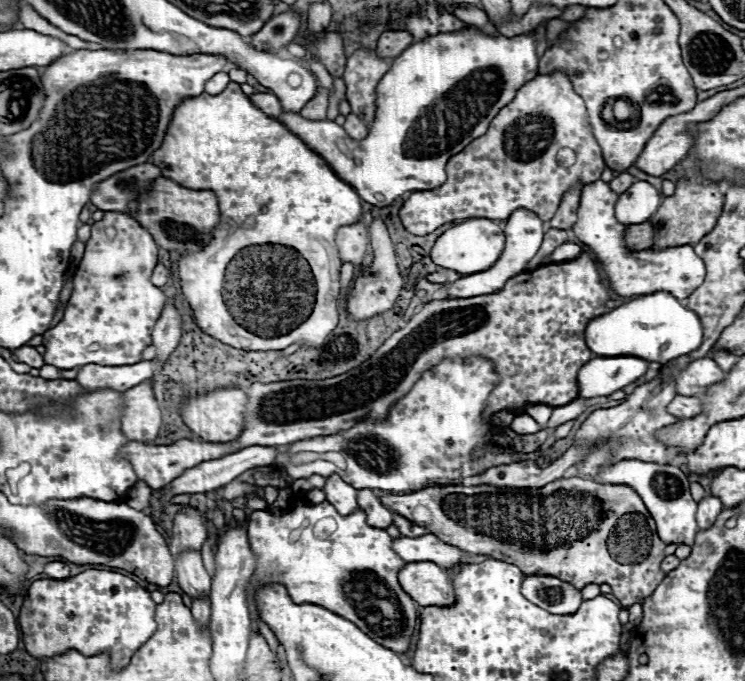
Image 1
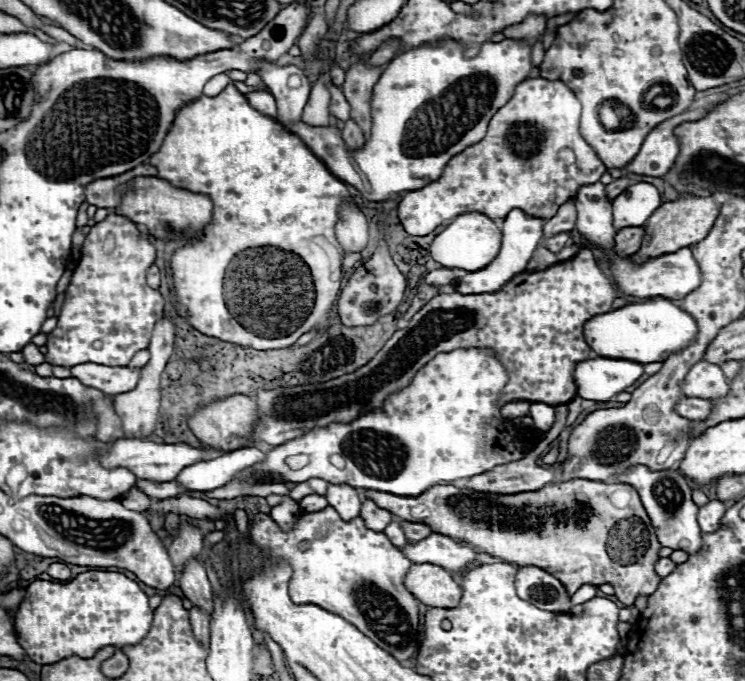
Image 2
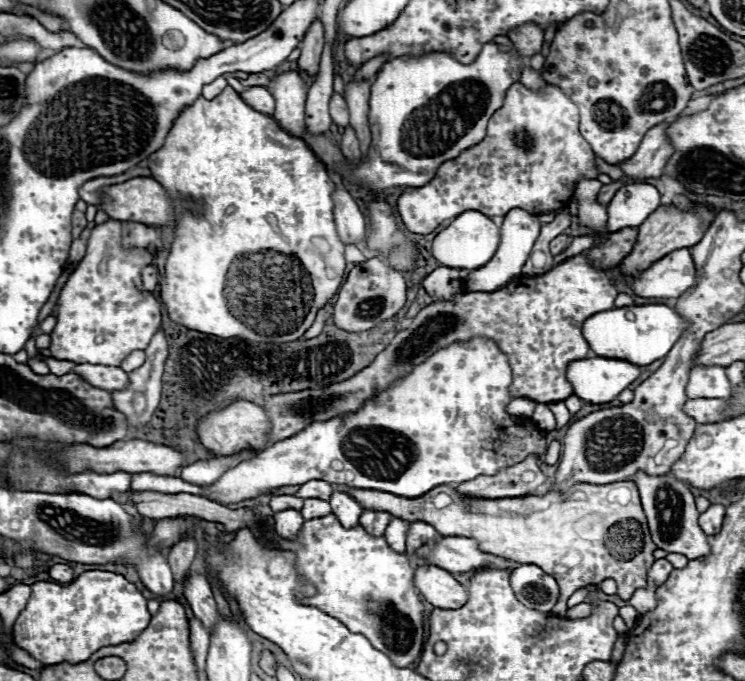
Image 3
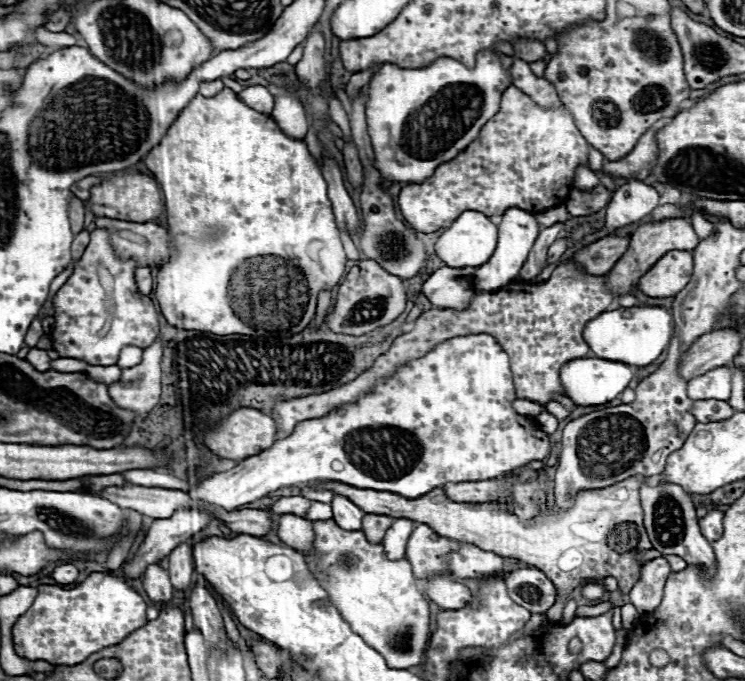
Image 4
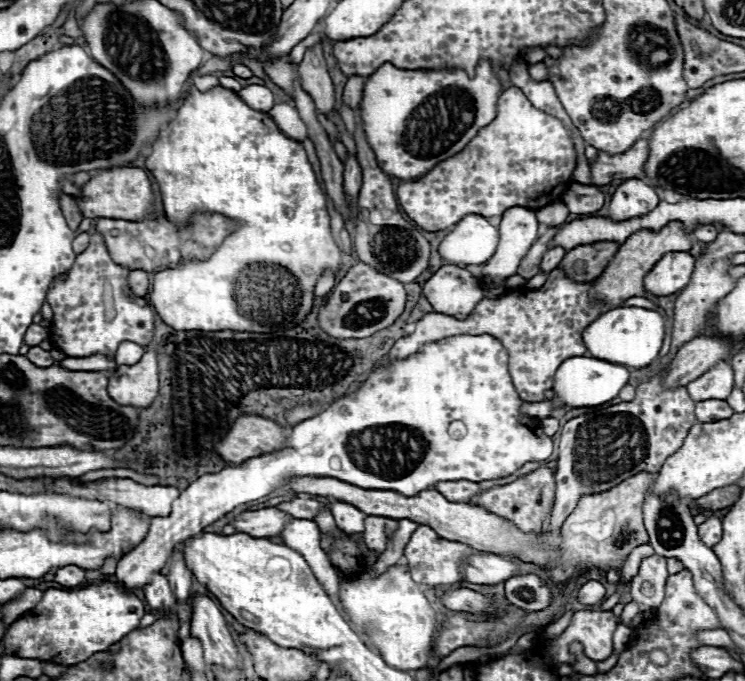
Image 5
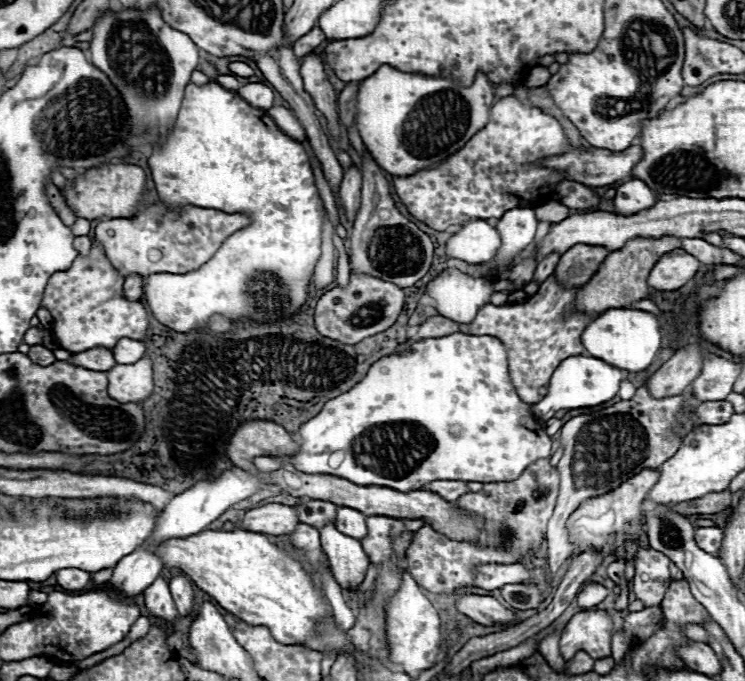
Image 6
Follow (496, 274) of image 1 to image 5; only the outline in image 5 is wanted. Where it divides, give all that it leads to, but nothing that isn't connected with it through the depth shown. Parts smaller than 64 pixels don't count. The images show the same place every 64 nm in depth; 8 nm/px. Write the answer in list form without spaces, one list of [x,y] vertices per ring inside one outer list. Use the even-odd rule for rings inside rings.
[[[514,206],[514,208],[506,210],[504,216],[502,216],[502,222],[500,222],[498,248],[496,248],[494,256],[490,258],[490,262],[484,264],[484,268],[478,276],[478,280],[482,282],[482,288],[486,288],[486,290],[502,288],[506,278],[516,274],[516,270],[520,266],[520,260],[526,256],[526,252],[536,242],[536,238],[538,238],[538,222],[536,222],[536,214],[532,210],[526,210],[526,208],[520,208],[520,206]]]

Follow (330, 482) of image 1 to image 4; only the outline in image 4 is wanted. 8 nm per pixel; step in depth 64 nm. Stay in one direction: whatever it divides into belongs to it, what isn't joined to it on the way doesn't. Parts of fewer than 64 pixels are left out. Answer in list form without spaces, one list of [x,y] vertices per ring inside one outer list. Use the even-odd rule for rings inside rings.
[[[336,494],[332,500],[332,510],[334,510],[334,520],[338,526],[344,530],[360,530],[362,528],[362,516],[364,512],[350,502],[346,496]]]

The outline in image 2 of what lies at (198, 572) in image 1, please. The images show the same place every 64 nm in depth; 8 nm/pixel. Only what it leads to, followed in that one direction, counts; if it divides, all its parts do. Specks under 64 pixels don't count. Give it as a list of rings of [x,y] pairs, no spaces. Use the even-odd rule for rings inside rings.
[[[190,558],[186,566],[180,570],[180,588],[184,596],[194,604],[204,608],[206,612],[212,612],[212,588],[210,580],[206,576],[206,570],[198,558]]]

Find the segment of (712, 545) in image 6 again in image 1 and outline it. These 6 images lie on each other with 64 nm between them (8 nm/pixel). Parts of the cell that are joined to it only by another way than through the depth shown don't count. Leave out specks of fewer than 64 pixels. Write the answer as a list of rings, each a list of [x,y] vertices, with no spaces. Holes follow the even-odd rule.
[[[706,494],[700,502],[698,502],[698,512],[696,512],[696,522],[698,526],[704,530],[704,528],[710,528],[716,520],[716,516],[724,510],[720,498],[712,496],[712,494]]]

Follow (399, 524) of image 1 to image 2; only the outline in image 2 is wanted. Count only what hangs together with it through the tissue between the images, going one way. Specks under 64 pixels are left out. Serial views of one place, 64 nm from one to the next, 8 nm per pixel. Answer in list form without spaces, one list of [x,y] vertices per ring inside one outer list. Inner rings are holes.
[[[398,520],[398,522],[400,522],[400,526],[402,526],[402,530],[410,542],[418,542],[418,540],[426,538],[428,534],[432,534],[430,526],[426,526],[426,524],[414,524],[408,520]]]

